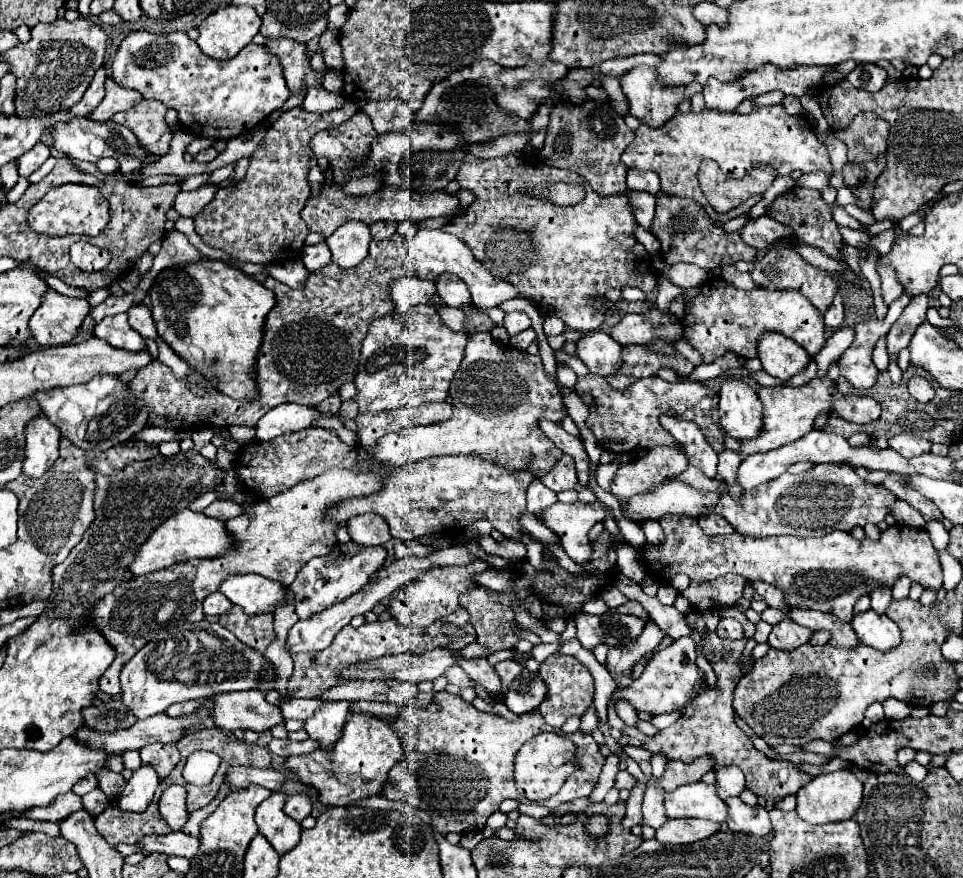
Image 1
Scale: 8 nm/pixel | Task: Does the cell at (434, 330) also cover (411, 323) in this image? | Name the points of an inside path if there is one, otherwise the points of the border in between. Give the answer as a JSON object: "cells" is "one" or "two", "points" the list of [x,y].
{"cells":"one","points":[[422,326]]}

